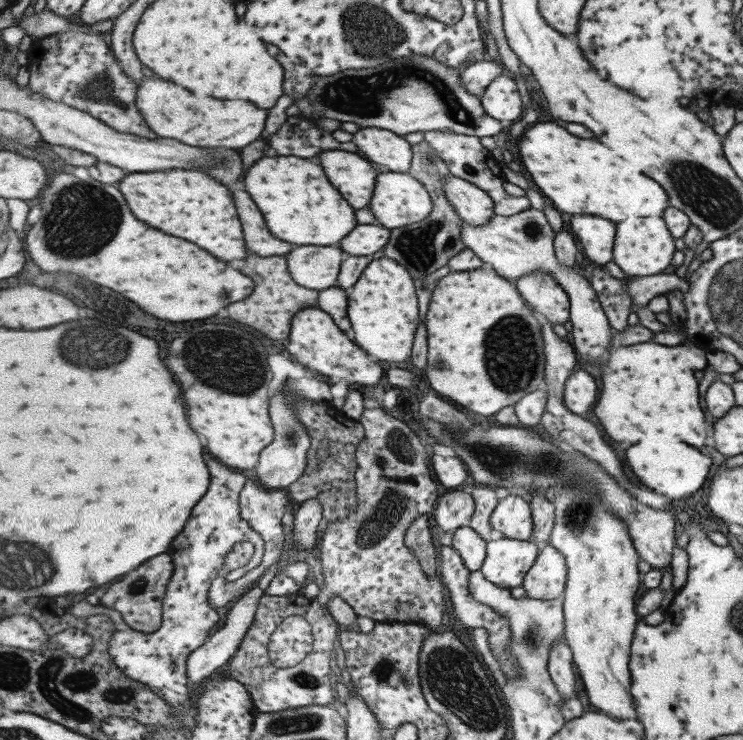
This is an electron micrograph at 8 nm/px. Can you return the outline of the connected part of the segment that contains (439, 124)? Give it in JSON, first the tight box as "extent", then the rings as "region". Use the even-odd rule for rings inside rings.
{"extent":[305,54,508,138],"region":[[[414,54],[395,62],[387,62],[371,70],[345,70],[333,76],[315,76],[315,84],[311,87],[311,92],[306,94],[305,101],[314,111],[320,112],[326,118],[354,122],[361,127],[392,130],[401,136],[411,134],[411,132],[449,131],[478,138],[495,137],[501,130],[507,132],[508,125],[487,114],[481,97],[469,94],[461,83],[461,71],[439,62],[436,57]]]}

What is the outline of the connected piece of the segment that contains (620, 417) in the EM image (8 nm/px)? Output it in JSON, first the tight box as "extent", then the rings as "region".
{"extent":[595,342,709,446],"region":[[[644,342],[631,346],[614,347],[603,353],[604,358],[601,374],[601,398],[595,406],[595,414],[607,434],[617,442],[645,442],[649,434],[653,438],[665,438],[665,442],[687,442],[691,446],[705,446],[709,427],[705,424],[705,412],[701,406],[699,380],[695,378],[695,370],[703,370],[707,366],[707,351],[698,346],[680,344],[665,346],[663,344]]]}

